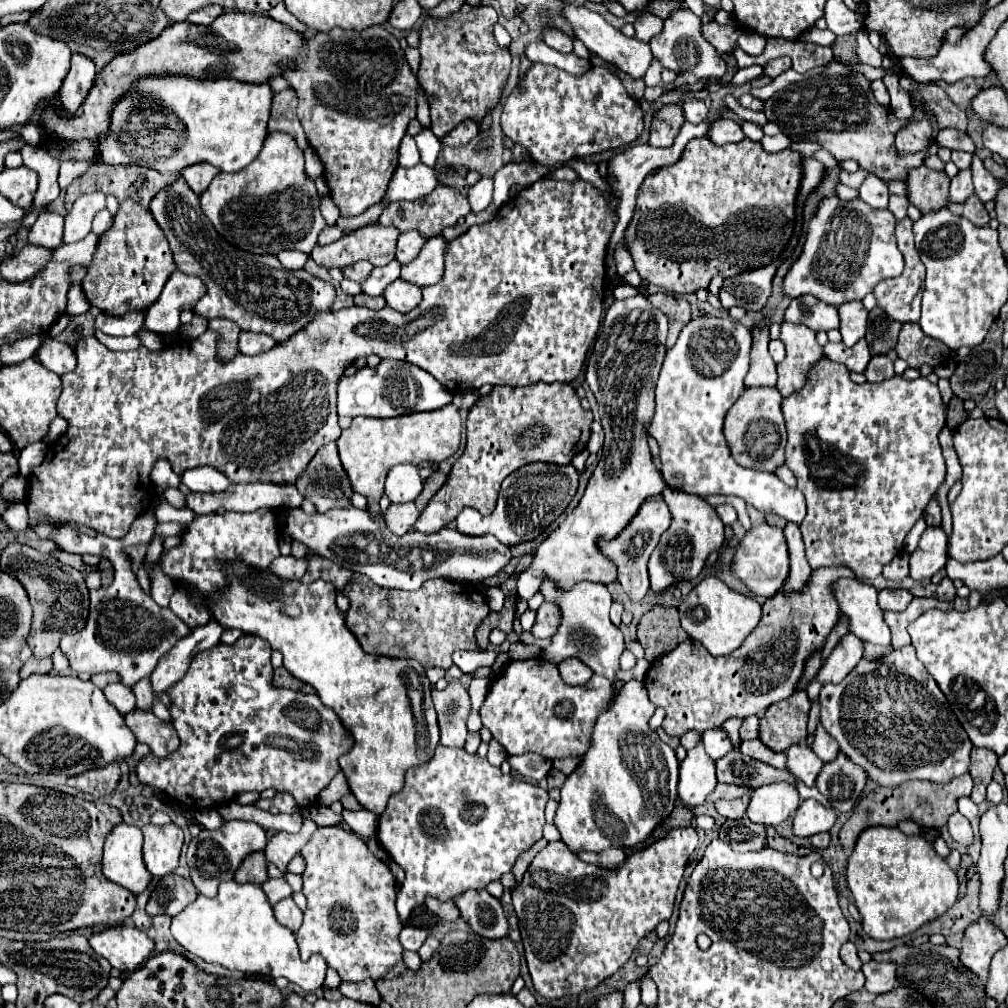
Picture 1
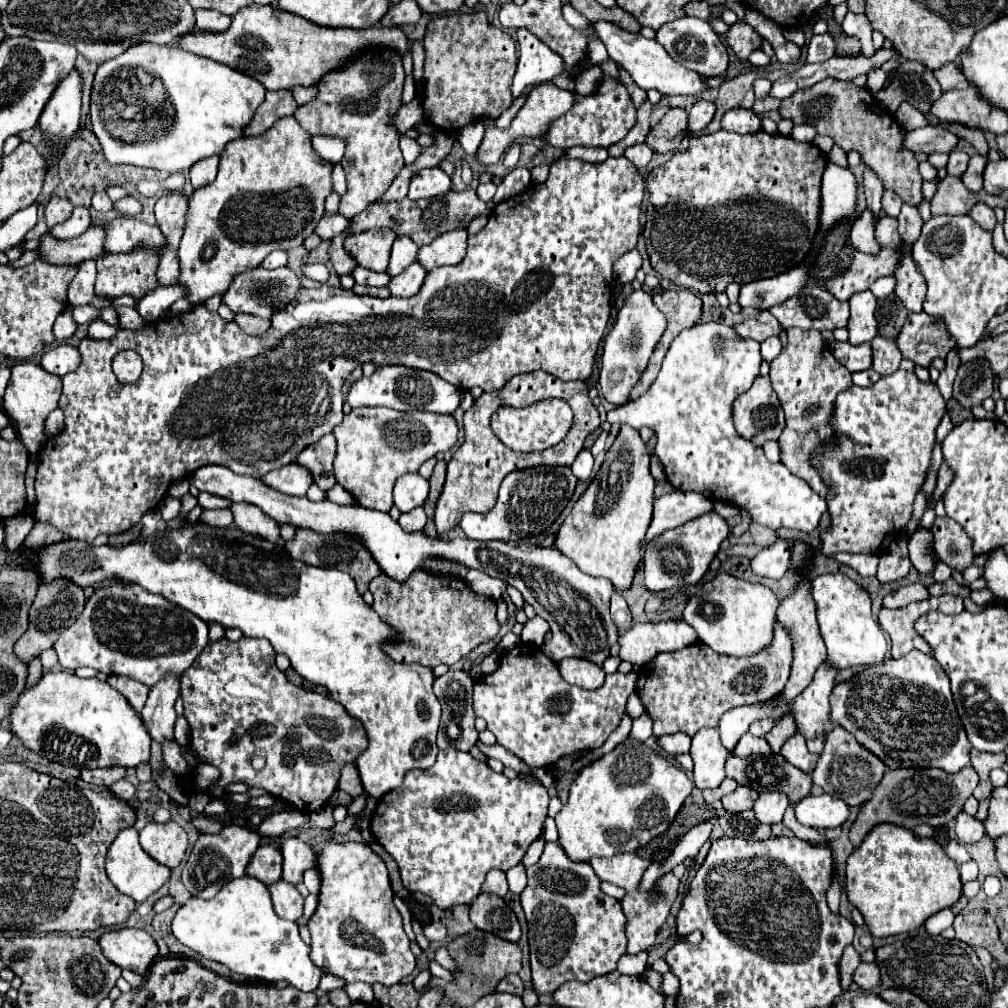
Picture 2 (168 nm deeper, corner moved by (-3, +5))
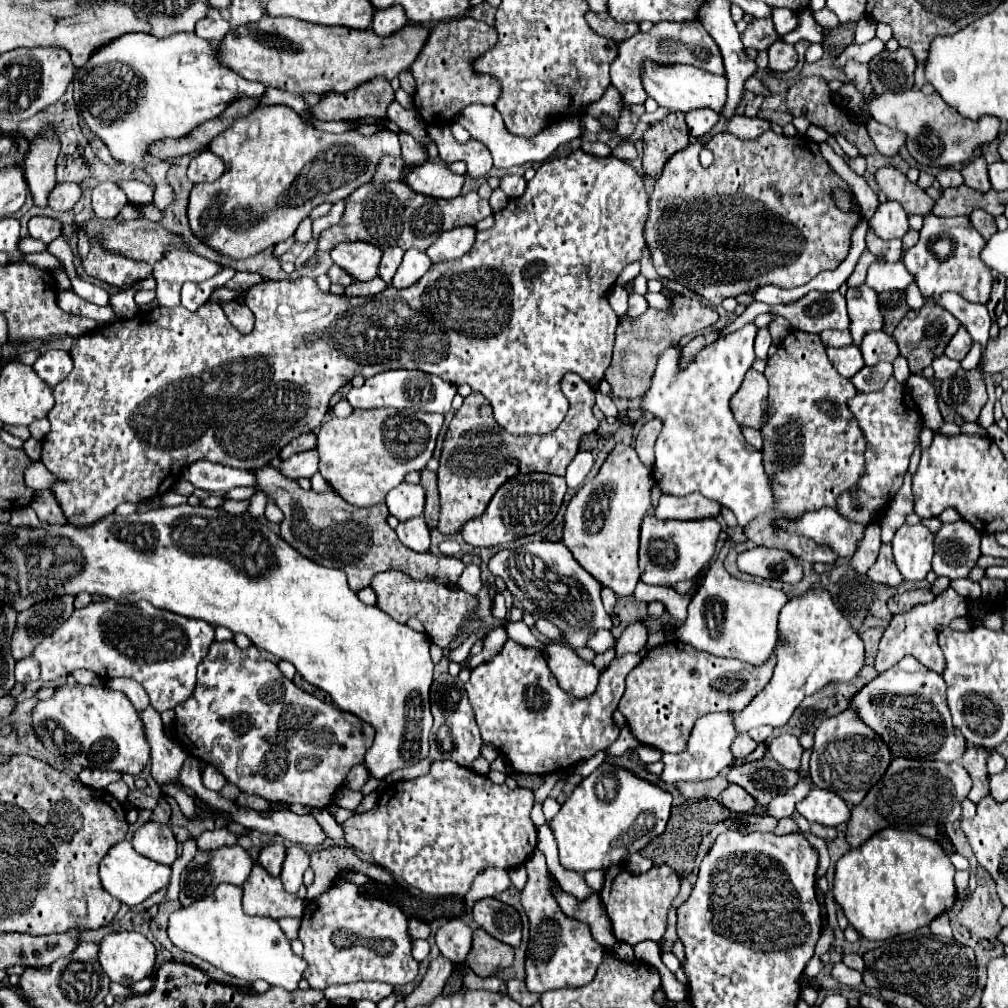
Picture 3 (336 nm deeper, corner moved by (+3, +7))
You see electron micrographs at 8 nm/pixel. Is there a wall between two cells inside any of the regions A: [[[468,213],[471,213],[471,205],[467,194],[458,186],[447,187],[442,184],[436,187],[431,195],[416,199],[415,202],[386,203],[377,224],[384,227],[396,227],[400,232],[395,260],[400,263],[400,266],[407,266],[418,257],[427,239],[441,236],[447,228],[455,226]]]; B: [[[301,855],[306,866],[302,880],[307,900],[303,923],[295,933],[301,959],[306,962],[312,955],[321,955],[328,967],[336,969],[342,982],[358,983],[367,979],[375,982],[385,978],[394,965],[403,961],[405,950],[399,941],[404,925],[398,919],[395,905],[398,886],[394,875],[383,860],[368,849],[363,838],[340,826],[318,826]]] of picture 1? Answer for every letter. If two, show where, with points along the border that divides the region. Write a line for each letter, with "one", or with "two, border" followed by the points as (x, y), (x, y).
A: two, border (400, 232), (413, 229), (426, 240)
B: one

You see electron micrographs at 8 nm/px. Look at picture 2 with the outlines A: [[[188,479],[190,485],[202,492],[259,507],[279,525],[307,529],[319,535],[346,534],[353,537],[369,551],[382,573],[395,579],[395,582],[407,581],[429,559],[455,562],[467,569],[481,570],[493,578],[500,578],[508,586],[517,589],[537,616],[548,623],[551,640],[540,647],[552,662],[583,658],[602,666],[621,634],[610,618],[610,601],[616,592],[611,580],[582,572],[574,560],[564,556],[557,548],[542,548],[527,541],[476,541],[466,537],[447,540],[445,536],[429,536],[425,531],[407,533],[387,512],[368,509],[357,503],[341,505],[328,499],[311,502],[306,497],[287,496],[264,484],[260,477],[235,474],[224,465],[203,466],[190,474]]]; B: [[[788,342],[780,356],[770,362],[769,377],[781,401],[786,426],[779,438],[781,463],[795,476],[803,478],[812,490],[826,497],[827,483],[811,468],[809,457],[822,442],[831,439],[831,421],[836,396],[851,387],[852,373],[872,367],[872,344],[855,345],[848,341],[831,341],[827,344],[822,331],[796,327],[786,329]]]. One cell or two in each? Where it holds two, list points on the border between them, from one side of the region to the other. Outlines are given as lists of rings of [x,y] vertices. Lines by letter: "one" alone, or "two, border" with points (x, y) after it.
A: one
B: two, border (829, 344), (832, 355), (852, 372)

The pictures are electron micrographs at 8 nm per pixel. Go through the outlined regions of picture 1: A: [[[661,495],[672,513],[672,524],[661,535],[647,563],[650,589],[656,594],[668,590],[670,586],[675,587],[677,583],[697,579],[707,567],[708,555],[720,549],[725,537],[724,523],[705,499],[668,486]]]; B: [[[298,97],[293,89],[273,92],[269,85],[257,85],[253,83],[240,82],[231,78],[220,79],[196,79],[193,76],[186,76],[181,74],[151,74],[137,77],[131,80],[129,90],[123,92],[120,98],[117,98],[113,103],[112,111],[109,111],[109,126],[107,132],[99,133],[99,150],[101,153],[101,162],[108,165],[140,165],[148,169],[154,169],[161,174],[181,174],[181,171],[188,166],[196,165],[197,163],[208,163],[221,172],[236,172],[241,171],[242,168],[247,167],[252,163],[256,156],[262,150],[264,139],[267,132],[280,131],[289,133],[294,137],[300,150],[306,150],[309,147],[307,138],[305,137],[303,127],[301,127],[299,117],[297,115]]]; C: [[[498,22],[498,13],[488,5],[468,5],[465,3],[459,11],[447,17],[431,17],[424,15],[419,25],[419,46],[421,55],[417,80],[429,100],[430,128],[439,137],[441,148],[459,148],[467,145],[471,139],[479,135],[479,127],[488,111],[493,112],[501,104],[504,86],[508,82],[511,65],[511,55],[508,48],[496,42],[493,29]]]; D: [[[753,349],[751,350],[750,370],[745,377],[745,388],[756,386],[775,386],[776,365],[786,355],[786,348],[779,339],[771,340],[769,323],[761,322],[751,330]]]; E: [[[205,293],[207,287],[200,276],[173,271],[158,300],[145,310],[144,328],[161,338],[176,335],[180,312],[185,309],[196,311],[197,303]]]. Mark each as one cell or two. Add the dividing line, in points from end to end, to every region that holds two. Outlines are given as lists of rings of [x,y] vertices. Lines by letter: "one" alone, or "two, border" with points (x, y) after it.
A: one
B: two, border (274, 93), (271, 97), (265, 126), (267, 131)
C: two, border (478, 125), (473, 120), (467, 119), (454, 126), (439, 138)
D: two, border (770, 339), (767, 342), (767, 351), (776, 363)
E: one

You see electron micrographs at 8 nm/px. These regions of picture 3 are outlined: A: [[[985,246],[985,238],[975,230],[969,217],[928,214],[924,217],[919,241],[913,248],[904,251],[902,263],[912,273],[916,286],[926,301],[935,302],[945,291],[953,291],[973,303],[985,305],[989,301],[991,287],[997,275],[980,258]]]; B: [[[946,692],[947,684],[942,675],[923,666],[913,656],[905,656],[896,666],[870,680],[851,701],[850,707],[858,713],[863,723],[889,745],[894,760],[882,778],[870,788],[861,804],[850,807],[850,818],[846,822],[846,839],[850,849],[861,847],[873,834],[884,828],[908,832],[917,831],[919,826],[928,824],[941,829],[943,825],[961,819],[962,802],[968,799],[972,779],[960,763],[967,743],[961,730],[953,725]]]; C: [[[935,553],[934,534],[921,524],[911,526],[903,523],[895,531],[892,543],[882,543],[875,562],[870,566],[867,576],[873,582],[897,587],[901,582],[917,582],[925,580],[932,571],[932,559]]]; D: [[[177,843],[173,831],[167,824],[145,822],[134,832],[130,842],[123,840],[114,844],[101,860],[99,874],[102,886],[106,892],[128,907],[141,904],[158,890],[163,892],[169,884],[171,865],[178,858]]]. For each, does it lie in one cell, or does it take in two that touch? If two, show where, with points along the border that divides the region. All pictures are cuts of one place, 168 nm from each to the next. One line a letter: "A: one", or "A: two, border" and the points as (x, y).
A: one
B: two, border (894, 758), (904, 756), (914, 759), (935, 759), (946, 762), (959, 761)
C: two, border (892, 543), (891, 551), (894, 564), (904, 580)
D: two, border (130, 840), (130, 844), (136, 851), (170, 867)

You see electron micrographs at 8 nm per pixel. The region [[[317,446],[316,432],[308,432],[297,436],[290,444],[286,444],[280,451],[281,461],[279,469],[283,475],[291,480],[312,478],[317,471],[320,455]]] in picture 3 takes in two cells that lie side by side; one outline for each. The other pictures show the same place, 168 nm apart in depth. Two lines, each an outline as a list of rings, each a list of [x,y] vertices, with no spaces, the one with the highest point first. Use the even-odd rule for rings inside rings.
[[[308,432],[301,436],[297,436],[290,444],[286,444],[280,451],[280,458],[283,461],[285,458],[298,454],[298,452],[309,451],[317,446],[316,432]]]
[[[318,448],[309,451],[298,452],[280,462],[279,469],[283,475],[291,480],[299,480],[299,478],[312,478],[317,471],[320,461]]]

